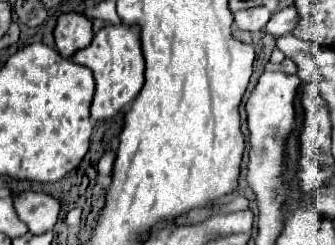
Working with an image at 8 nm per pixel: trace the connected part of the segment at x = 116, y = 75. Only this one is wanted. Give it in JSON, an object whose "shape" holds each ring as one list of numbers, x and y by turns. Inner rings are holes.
{"shape":[[106,25,102,27,92,43,72,55,72,61,88,67,94,73,96,91,90,107,93,122,114,117,126,103,130,103,144,85,144,55,140,47,140,27,138,25]]}

